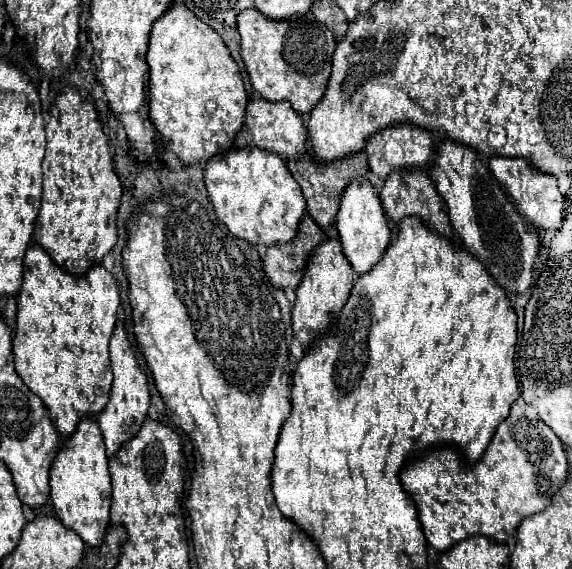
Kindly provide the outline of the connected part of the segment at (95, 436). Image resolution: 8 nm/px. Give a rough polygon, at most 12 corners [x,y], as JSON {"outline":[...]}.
{"outline":[[94,418],[78,424],[50,470],[60,522],[100,548],[110,472]]}

